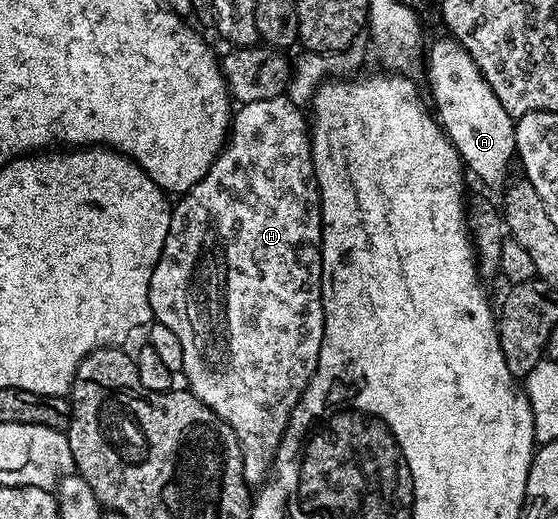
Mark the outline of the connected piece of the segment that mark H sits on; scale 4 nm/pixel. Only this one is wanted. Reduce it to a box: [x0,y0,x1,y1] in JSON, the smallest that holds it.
[148,95,324,486]

